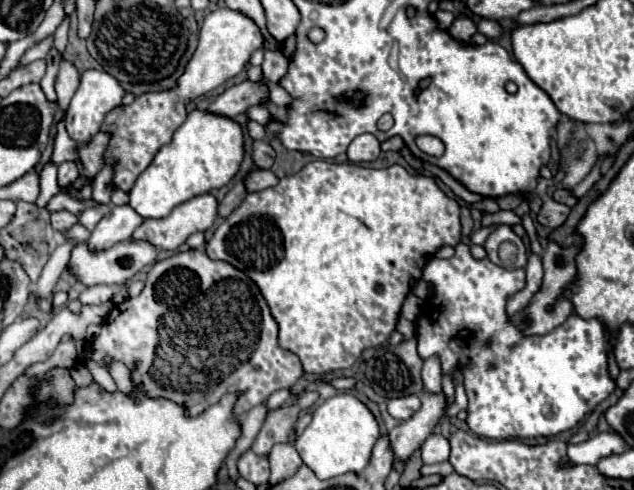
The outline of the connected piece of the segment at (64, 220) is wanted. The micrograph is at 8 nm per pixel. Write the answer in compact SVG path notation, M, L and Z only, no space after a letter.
M55 211L51 213L51 225L55 231L63 231L69 229L73 223L77 223L77 217L69 211Z

